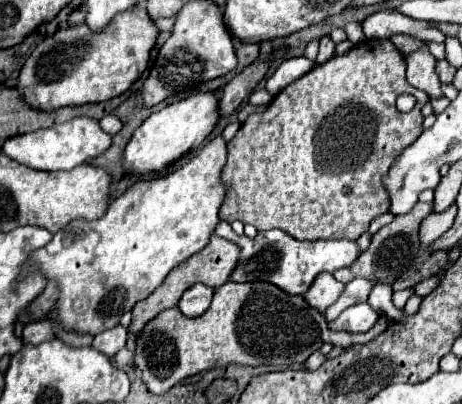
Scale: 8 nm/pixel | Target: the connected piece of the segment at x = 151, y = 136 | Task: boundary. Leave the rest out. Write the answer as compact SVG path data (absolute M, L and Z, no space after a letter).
M200 91L190 97L170 103L164 109L152 113L140 129L134 131L130 143L124 149L124 167L128 173L154 173L168 167L172 161L180 159L188 151L202 145L202 141L212 133L218 123L218 103L216 91Z

